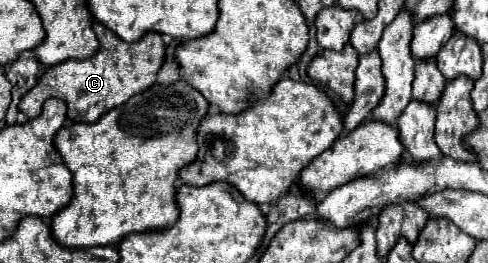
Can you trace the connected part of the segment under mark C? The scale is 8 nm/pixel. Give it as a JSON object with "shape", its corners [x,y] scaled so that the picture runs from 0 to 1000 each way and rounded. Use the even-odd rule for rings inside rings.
{"shape":[[[193,84],[193,122],[205,152],[205,183],[193,213],[176,228],[135,228],[127,243],[102,251],[78,304],[78,319],[45,373],[41,418],[66,456],[82,441],[86,395],[98,373],[123,373],[139,403],[139,449],[148,464],[197,464],[221,418],[254,395],[275,357],[295,350],[320,312],[320,281],[336,236],[336,160],[328,129],[295,129],[275,167],[246,152],[213,91]]]}

